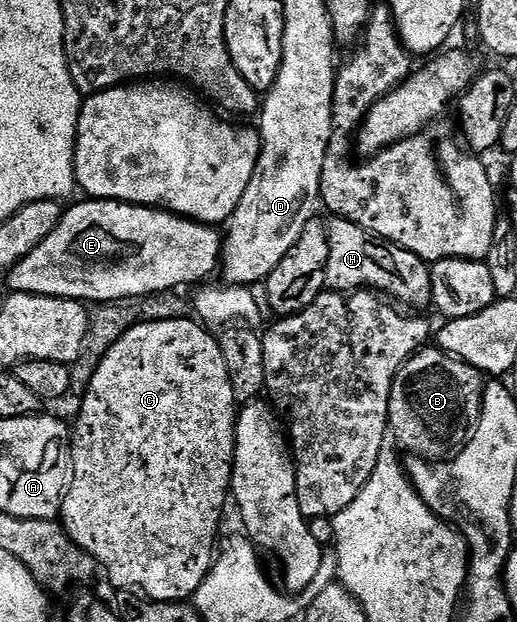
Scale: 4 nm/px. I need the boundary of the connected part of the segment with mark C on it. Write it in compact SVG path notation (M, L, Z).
M195 318L175 319L174 321L154 321L153 323L139 323L134 329L130 329L123 335L118 342L110 349L110 353L106 353L106 357L102 357L102 365L98 365L98 369L94 373L94 381L90 381L90 389L79 400L80 416L76 419L76 427L70 431L70 446L72 448L72 469L68 481L68 489L64 493L64 500L60 506L59 522L64 525L64 532L72 539L74 543L82 548L87 555L93 559L108 574L108 579L113 583L116 589L135 589L137 592L143 593L149 599L155 599L158 603L178 603L188 601L195 596L198 588L202 585L202 581L208 576L208 572L212 570L214 562L214 551L212 555L212 546L216 543L216 534L220 531L220 518L224 515L224 502L229 502L230 488L232 485L232 462L236 456L236 417L238 414L238 404L234 397L234 389L230 385L230 373L226 373L226 361L222 361L222 349L220 348L220 340L209 328L201 325Z

